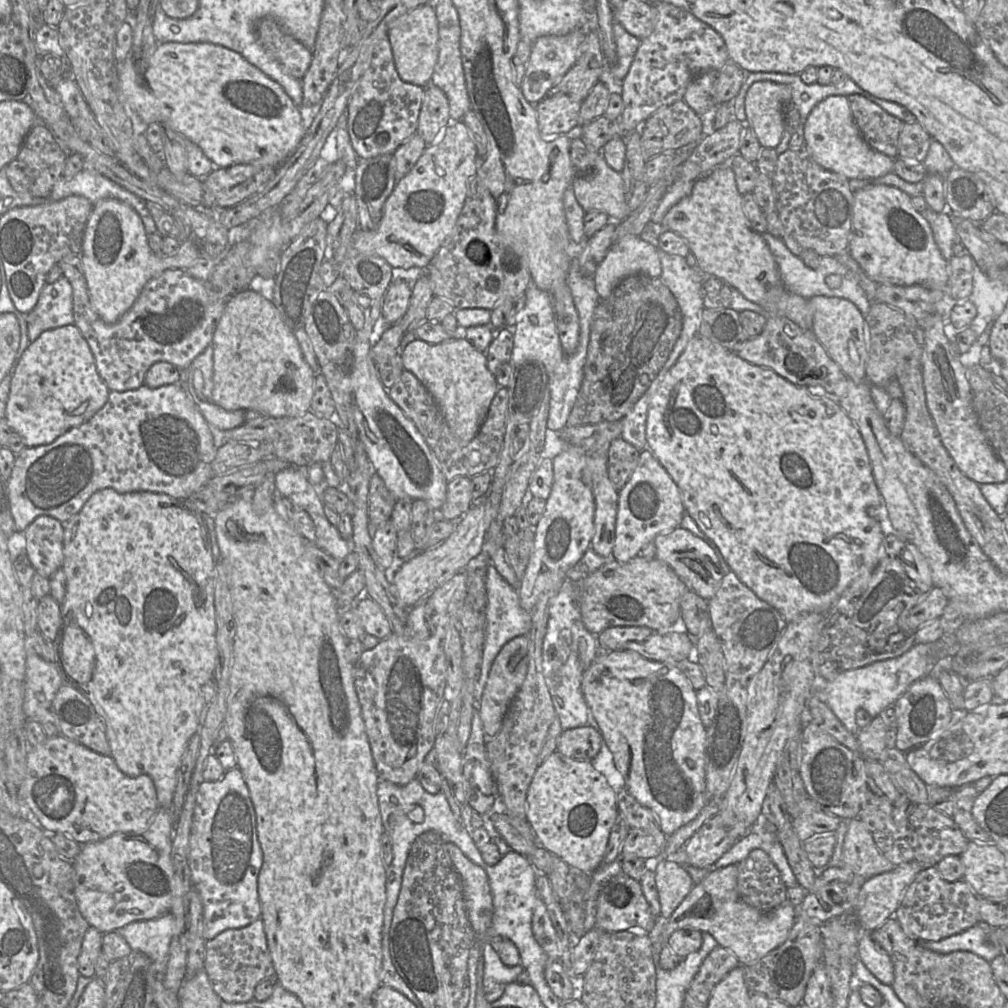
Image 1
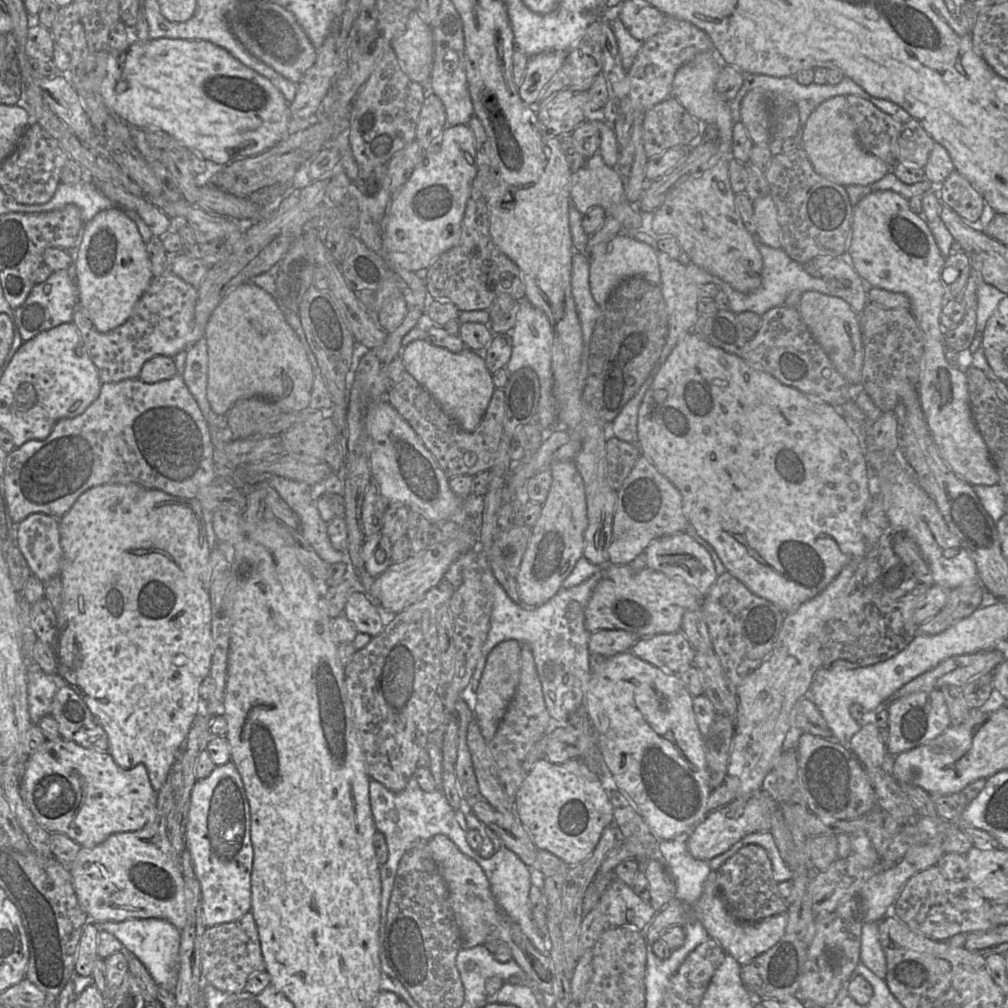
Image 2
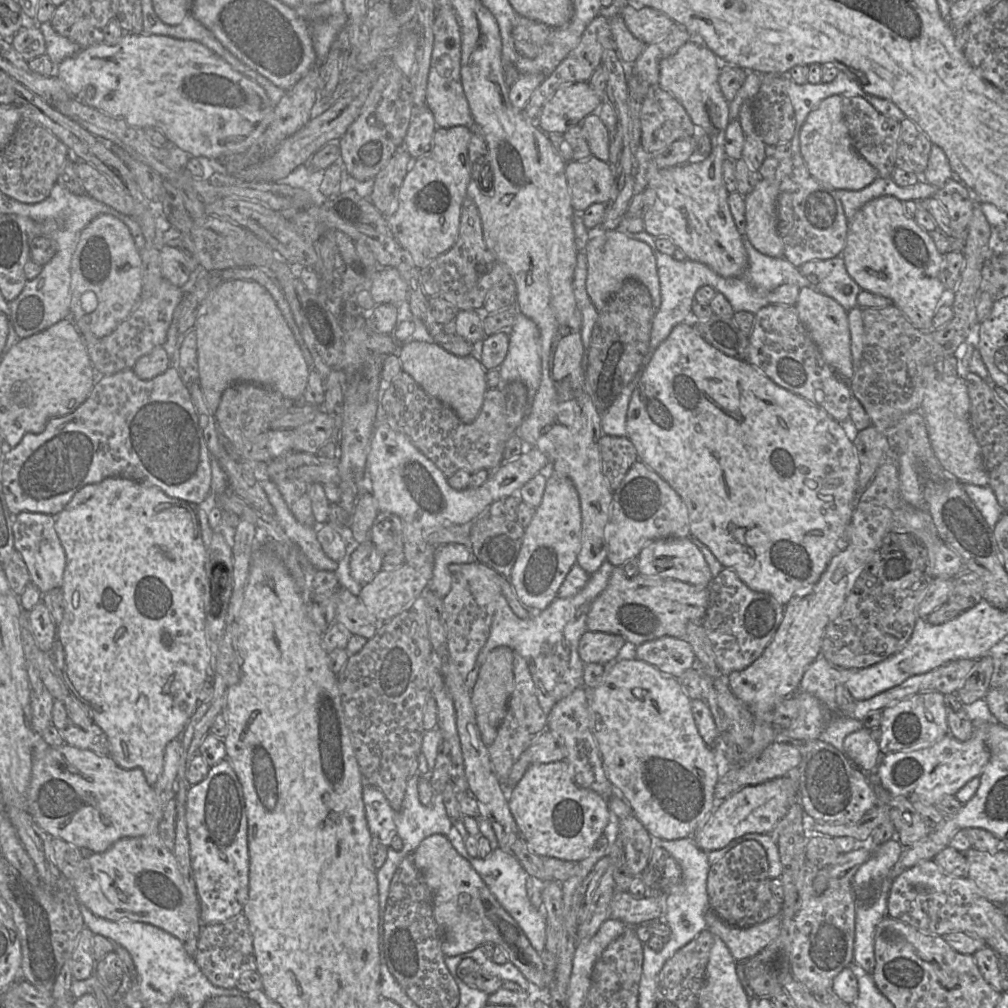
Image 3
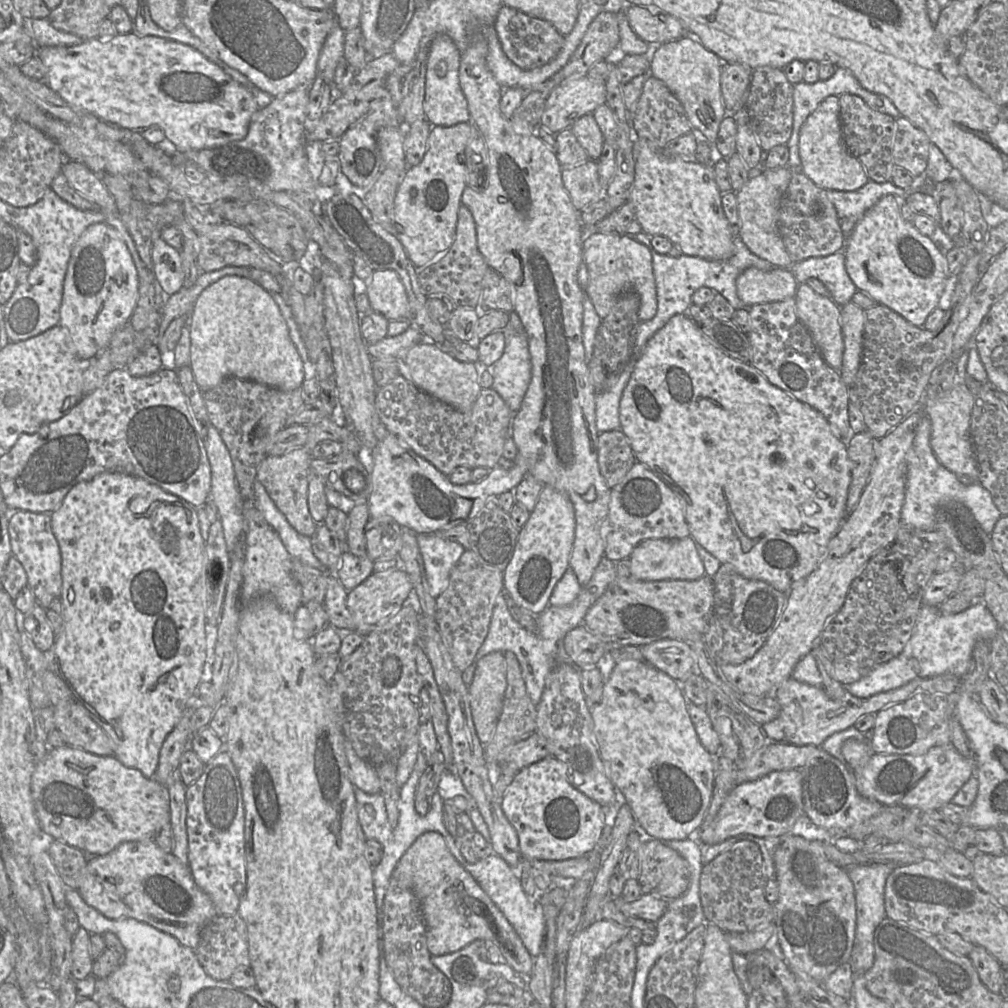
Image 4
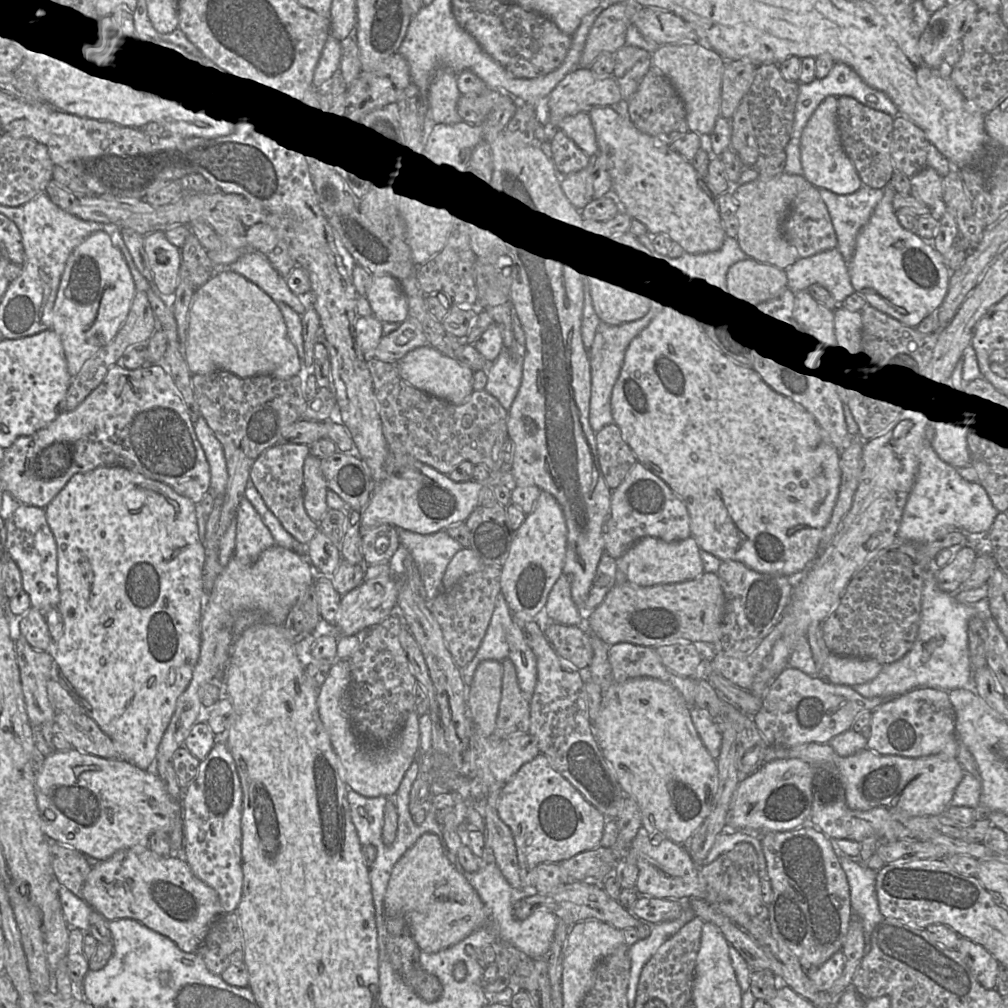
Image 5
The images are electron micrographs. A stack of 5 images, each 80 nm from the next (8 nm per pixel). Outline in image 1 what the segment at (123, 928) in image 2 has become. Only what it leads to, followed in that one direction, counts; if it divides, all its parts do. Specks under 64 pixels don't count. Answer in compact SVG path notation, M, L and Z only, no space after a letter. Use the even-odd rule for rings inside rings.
M169 912L156 919L131 922L111 932L119 933L127 941L134 953L142 953L148 956L155 965L155 972L158 976L163 976L168 962L173 931L174 916Z

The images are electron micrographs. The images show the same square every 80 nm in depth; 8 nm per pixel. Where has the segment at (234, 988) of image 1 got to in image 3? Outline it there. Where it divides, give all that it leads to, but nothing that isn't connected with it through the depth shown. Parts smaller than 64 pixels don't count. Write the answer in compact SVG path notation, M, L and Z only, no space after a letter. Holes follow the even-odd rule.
M241 913L224 922L202 925L194 959L213 985L236 988L238 980L245 972L257 970L253 936L246 916Z

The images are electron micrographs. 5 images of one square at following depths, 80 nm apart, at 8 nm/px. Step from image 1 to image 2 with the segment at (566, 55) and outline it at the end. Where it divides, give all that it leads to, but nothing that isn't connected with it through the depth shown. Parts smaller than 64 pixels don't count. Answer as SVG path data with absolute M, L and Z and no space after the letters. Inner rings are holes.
M550 51L542 52L540 54L529 57L523 81L518 87L518 94L525 104L535 107L542 90L556 74L556 72L561 68L566 55L567 52L564 51Z

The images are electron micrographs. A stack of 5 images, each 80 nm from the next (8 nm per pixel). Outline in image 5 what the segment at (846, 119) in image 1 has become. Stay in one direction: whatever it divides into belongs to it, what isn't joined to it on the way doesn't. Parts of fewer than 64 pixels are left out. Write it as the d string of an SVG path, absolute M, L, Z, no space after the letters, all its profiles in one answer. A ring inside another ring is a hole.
M836 96L826 97L808 120L801 136L801 165L805 179L815 187L824 188L839 195L848 195L858 191L863 184L841 144L837 105Z

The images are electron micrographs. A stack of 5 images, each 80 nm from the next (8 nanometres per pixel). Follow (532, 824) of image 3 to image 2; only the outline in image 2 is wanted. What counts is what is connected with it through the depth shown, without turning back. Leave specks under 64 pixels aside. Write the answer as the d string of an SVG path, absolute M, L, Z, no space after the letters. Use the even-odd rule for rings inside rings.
M546 759L537 761L525 777L514 800L516 814L527 830L534 846L560 858L568 866L576 866L592 854L603 830L613 822L613 807L609 793L599 776L591 772L581 759L554 764Z

